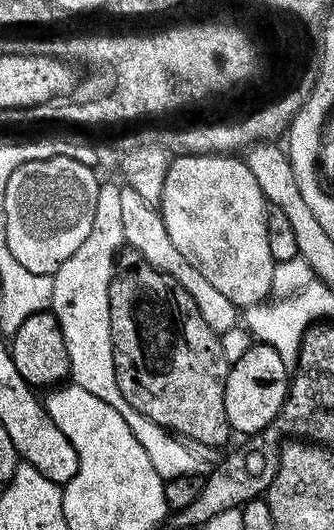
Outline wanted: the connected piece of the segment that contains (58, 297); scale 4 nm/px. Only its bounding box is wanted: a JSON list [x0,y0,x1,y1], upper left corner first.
[50,182,198,482]

